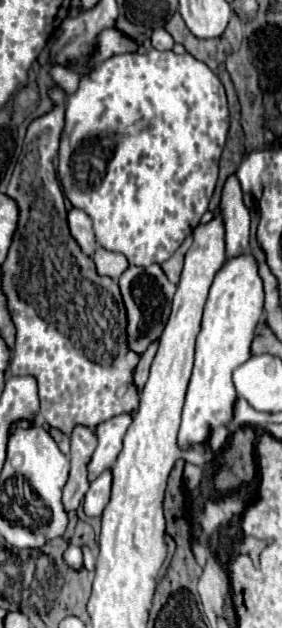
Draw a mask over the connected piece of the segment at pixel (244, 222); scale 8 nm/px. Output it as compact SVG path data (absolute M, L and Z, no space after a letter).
M230 176L224 184L220 212L224 216L228 258L246 254L248 252L248 236L250 236L250 214L242 202L242 190L240 190L236 176Z

